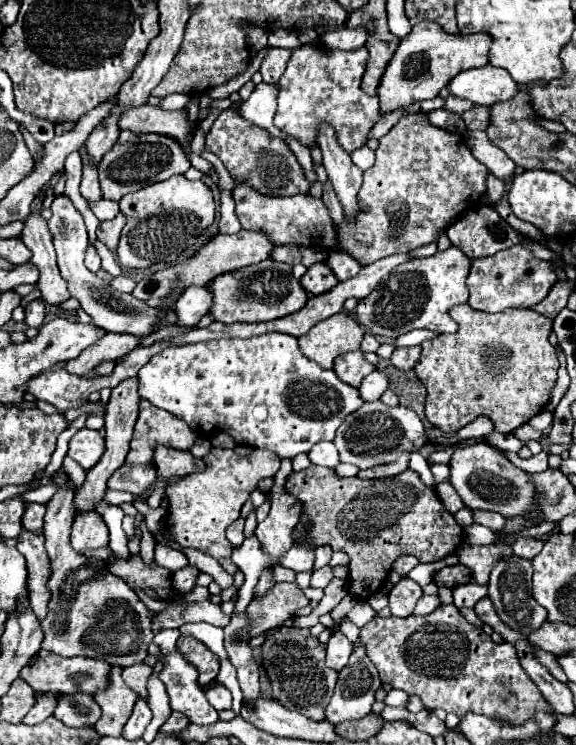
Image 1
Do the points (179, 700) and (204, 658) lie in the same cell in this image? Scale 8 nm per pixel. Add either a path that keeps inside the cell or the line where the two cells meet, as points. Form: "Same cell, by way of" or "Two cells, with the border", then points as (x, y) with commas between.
Two cells, with the border (181, 635), (177, 642), (178, 649), (196, 667), (199, 673), (198, 683), (204, 687)

